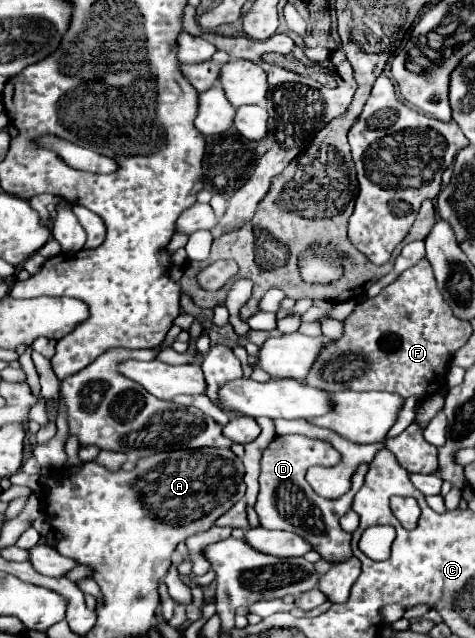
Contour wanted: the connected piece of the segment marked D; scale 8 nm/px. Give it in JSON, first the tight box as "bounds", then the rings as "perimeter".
{"bounds":[256,435,368,563],"perimeter":[[[278,435],[262,455],[260,461],[260,493],[256,501],[256,513],[260,517],[260,525],[266,529],[284,529],[298,533],[304,537],[328,563],[344,563],[352,557],[350,539],[338,519],[350,509],[356,491],[364,485],[364,477],[368,471],[366,463],[360,463],[352,475],[352,487],[340,499],[324,499],[314,493],[314,489],[304,479],[310,465],[334,467],[342,461],[340,451],[336,451],[330,443],[320,439],[310,439],[304,435]]]}

